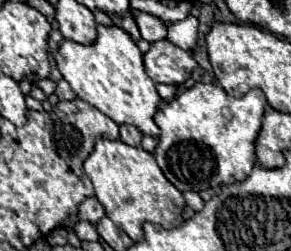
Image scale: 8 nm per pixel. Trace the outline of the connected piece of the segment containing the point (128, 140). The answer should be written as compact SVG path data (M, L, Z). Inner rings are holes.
M122 124L120 126L120 140L124 144L130 144L130 146L140 146L140 140L142 140L142 132L134 126L128 126L128 124Z

